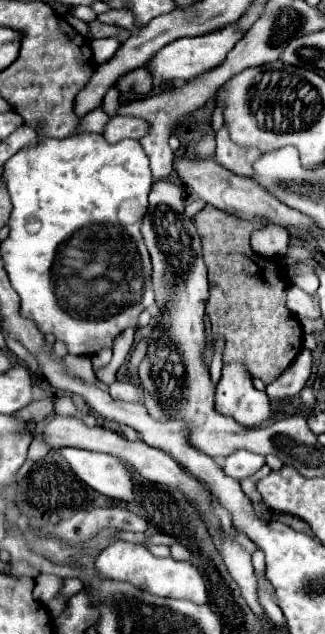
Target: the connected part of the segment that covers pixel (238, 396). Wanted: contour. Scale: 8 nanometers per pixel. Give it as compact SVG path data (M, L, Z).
M226 364L214 394L216 412L232 416L240 426L254 428L272 418L272 406L266 392L252 386L252 376L242 364Z

